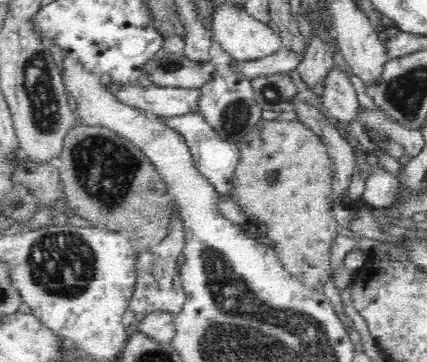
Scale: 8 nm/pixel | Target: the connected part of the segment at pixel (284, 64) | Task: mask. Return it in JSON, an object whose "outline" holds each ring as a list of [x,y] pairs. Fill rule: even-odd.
{"outline":[[[287,48],[277,51],[277,54],[269,55],[268,58],[257,59],[252,62],[237,61],[235,66],[247,76],[256,78],[275,73],[287,73],[291,75],[303,61],[306,53],[298,53]]]}

